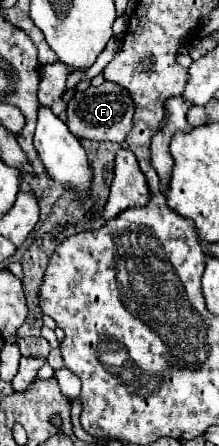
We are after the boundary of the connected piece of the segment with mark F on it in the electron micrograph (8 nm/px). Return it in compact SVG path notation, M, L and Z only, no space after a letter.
M103 82L101 86L89 86L83 92L77 92L69 106L67 106L67 126L77 138L89 138L89 140L109 140L109 142L123 142L127 132L131 130L135 104L123 86L115 82Z

